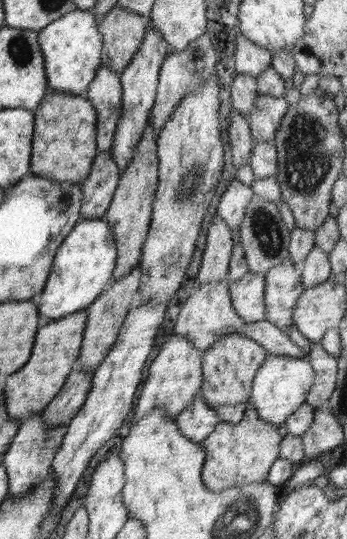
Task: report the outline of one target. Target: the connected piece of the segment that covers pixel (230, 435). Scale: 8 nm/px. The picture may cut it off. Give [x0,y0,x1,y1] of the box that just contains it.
[200,402,281,493]

